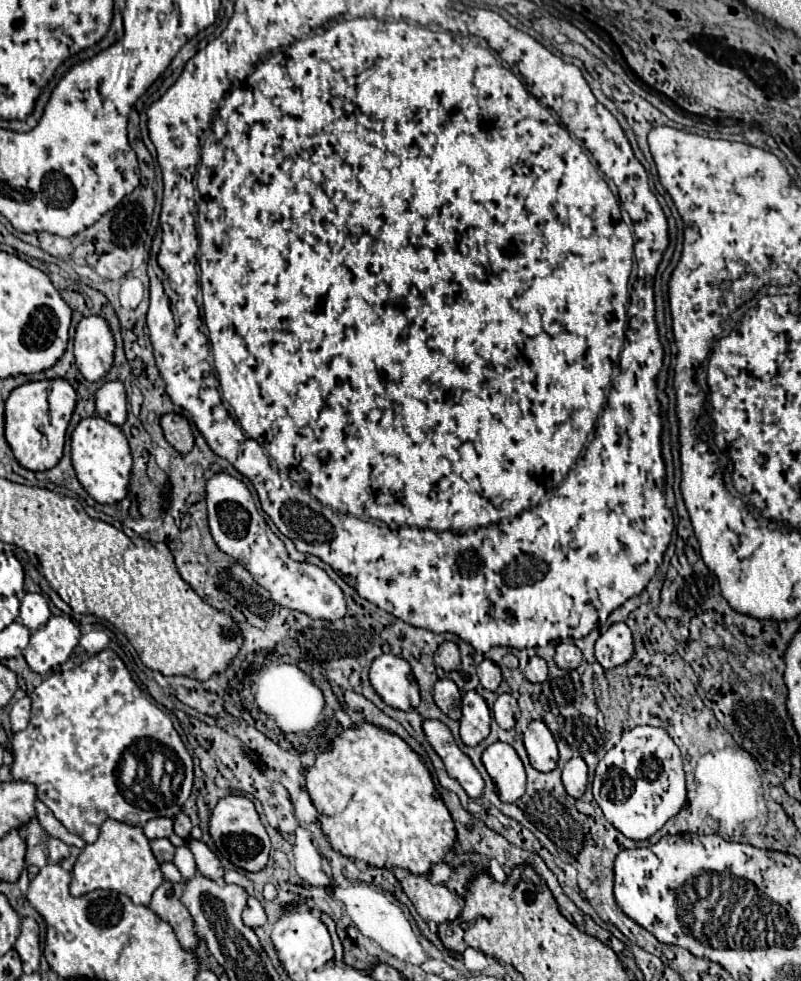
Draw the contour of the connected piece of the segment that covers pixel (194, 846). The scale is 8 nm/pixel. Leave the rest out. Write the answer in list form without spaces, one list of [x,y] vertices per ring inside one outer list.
[[[188,837],[188,839],[186,839],[186,845],[190,847],[190,851],[192,851],[192,855],[194,855],[196,869],[198,869],[204,877],[210,877],[210,879],[214,879],[214,881],[222,879],[222,875],[224,875],[222,863],[220,863],[218,857],[206,847],[206,843]]]

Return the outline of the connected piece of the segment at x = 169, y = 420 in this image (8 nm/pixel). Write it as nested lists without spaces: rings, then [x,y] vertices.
[[[166,413],[160,419],[160,427],[164,431],[166,441],[178,451],[178,453],[188,453],[194,447],[194,437],[188,425],[188,419],[178,415],[178,413]]]

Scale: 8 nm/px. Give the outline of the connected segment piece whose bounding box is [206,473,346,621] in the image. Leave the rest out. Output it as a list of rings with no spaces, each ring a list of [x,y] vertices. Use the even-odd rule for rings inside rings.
[[[216,473],[206,483],[206,503],[208,503],[208,525],[216,545],[234,557],[242,567],[246,567],[258,585],[266,587],[272,599],[288,609],[302,611],[312,619],[326,619],[336,621],[346,615],[346,601],[342,589],[316,565],[292,561],[286,553],[284,543],[272,533],[264,517],[256,511],[254,499],[248,487],[228,475]]]

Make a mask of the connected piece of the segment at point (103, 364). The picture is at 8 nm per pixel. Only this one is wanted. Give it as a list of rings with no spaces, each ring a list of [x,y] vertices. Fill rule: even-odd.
[[[84,317],[74,335],[74,357],[80,373],[88,381],[100,381],[112,365],[114,337],[102,317]]]

